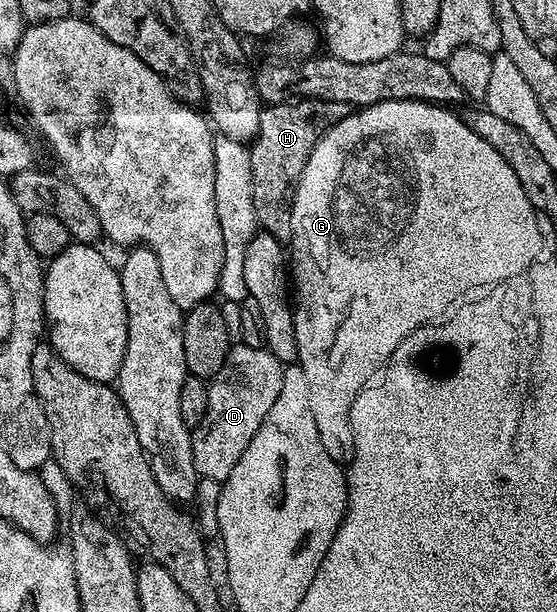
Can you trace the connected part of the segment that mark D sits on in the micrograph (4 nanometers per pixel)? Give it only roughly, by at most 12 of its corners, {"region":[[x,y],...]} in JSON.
{"region":[[233,345],[192,434],[201,479],[230,476],[284,366]]}

